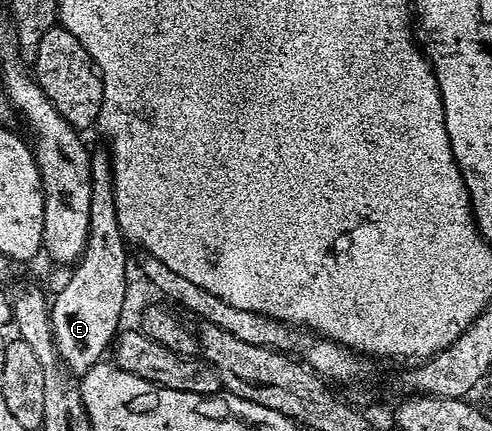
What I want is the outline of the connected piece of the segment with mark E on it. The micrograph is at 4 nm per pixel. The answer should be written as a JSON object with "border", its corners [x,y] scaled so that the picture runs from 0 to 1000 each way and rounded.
{"border":[[[191,355],[181,369],[185,390],[185,501],[173,580],[146,619],[148,638],[124,664],[116,684],[106,684],[100,740],[108,763],[112,807],[120,817],[132,856],[148,872],[175,868],[215,828],[226,796],[248,763],[246,726],[254,719],[254,571],[258,557],[242,529],[234,455],[230,452],[230,381],[220,355]]]}

